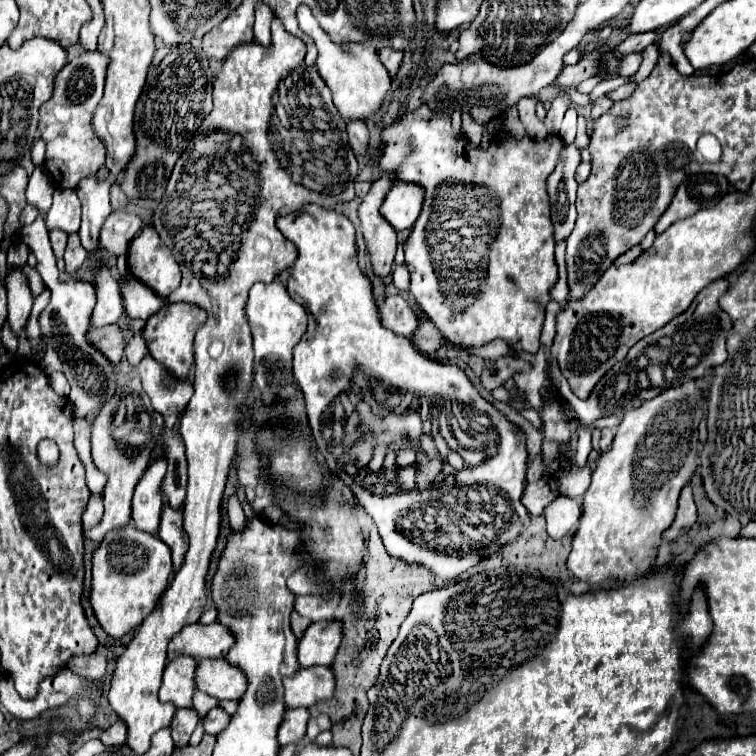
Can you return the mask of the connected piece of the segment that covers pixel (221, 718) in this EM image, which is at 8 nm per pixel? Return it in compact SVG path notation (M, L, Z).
M213 708L203 720L203 730L205 734L219 734L225 724L229 724L229 716L221 708Z

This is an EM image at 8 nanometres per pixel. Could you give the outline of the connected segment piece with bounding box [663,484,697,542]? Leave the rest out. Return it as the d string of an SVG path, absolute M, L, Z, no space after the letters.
M687 484L683 490L681 490L681 498L679 498L679 510L677 510L677 516L675 516L675 522L671 524L671 528L667 528L663 532L663 540L665 542L671 542L675 540L679 534L683 534L685 530L689 530L697 520L697 510L695 510L695 502L693 502L693 492L691 492L691 486Z

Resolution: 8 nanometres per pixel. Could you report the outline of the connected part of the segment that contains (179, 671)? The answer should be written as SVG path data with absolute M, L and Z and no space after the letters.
M181 656L171 660L163 672L163 684L159 690L161 702L171 702L175 708L191 708L195 694L195 660Z

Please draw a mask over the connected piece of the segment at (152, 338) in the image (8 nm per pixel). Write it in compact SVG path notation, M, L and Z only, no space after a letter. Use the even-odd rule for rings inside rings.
M185 302L165 304L161 308L161 312L153 314L145 322L145 328L143 328L143 338L147 342L149 354L155 360L163 362L169 368L169 372L173 372L179 378L185 378L189 368L191 368L191 364L193 364L193 338L195 338L197 326L201 322L205 322L205 318L207 318L207 312L199 310L193 304L185 304Z

